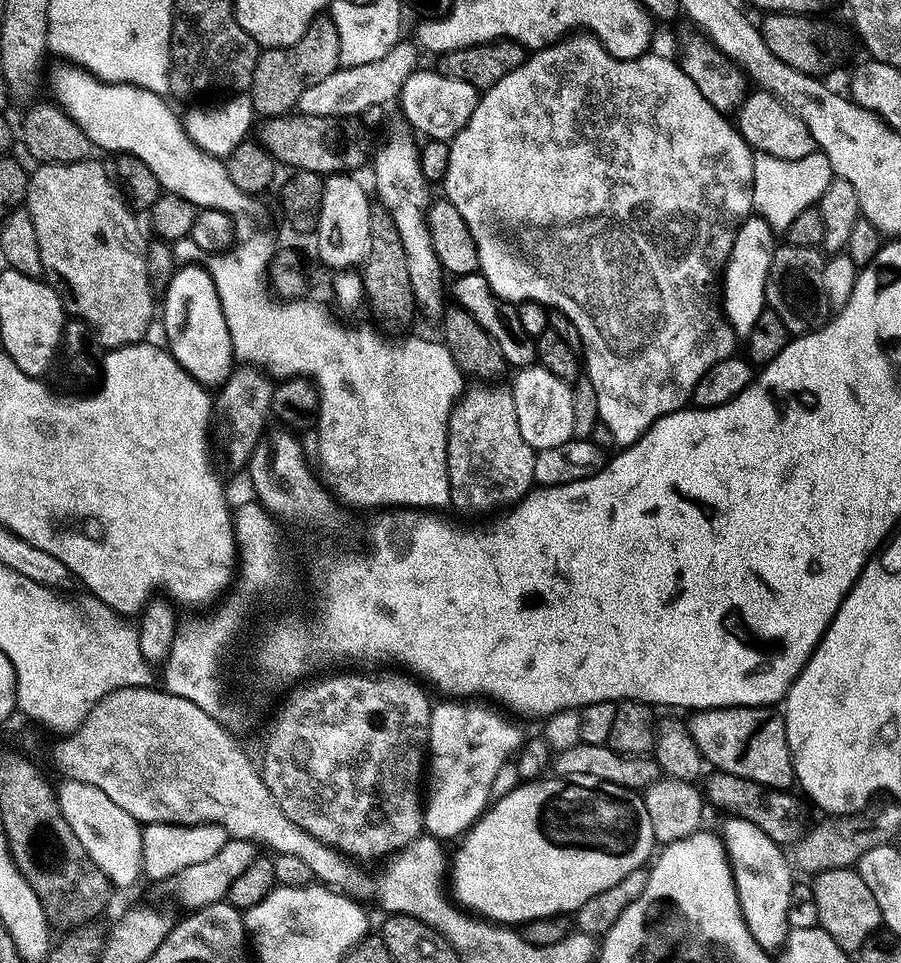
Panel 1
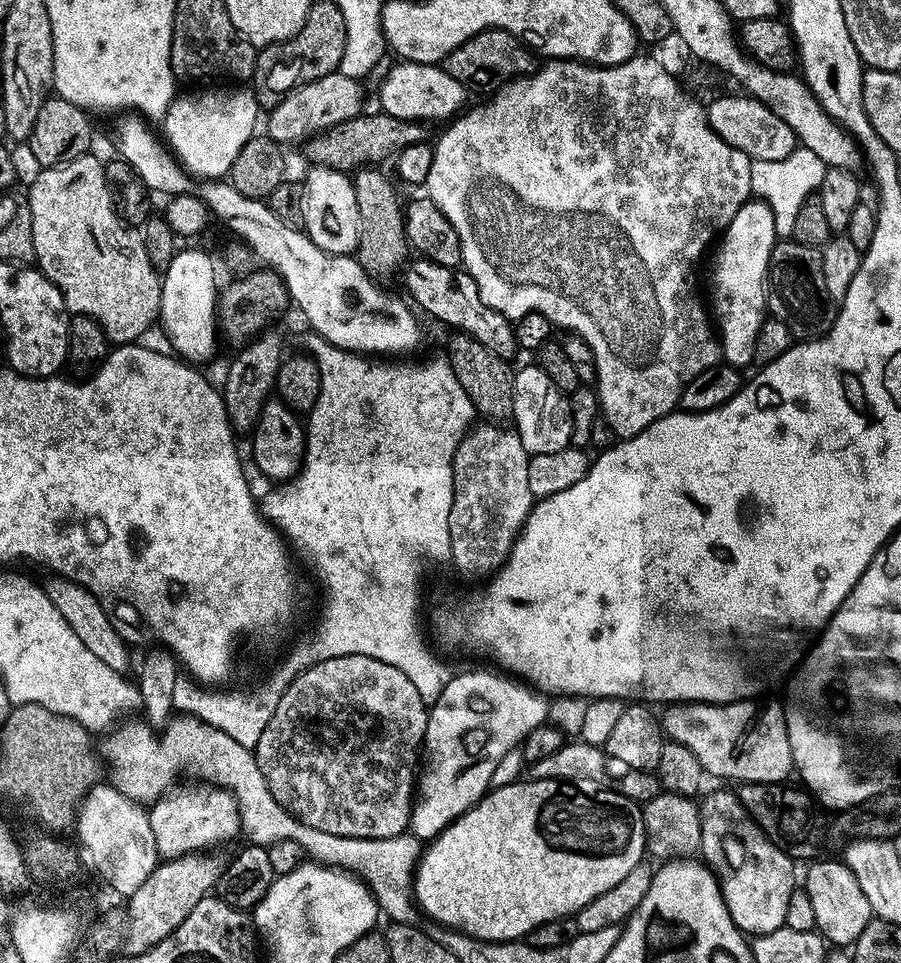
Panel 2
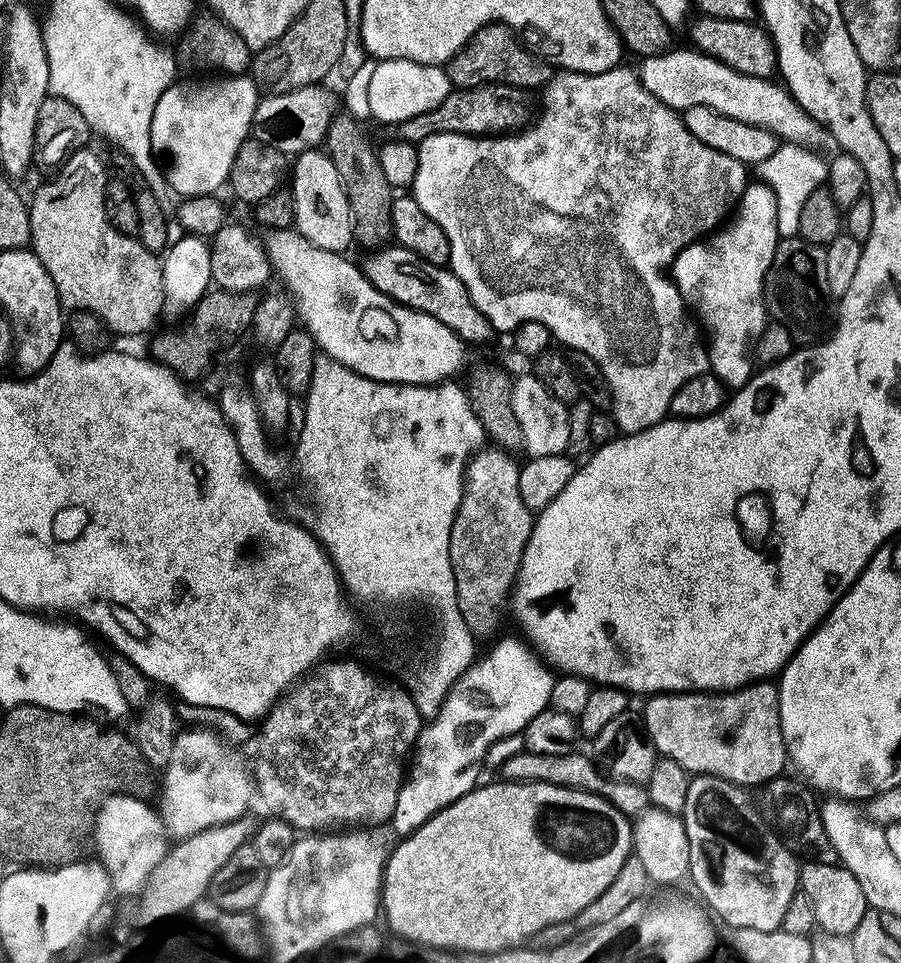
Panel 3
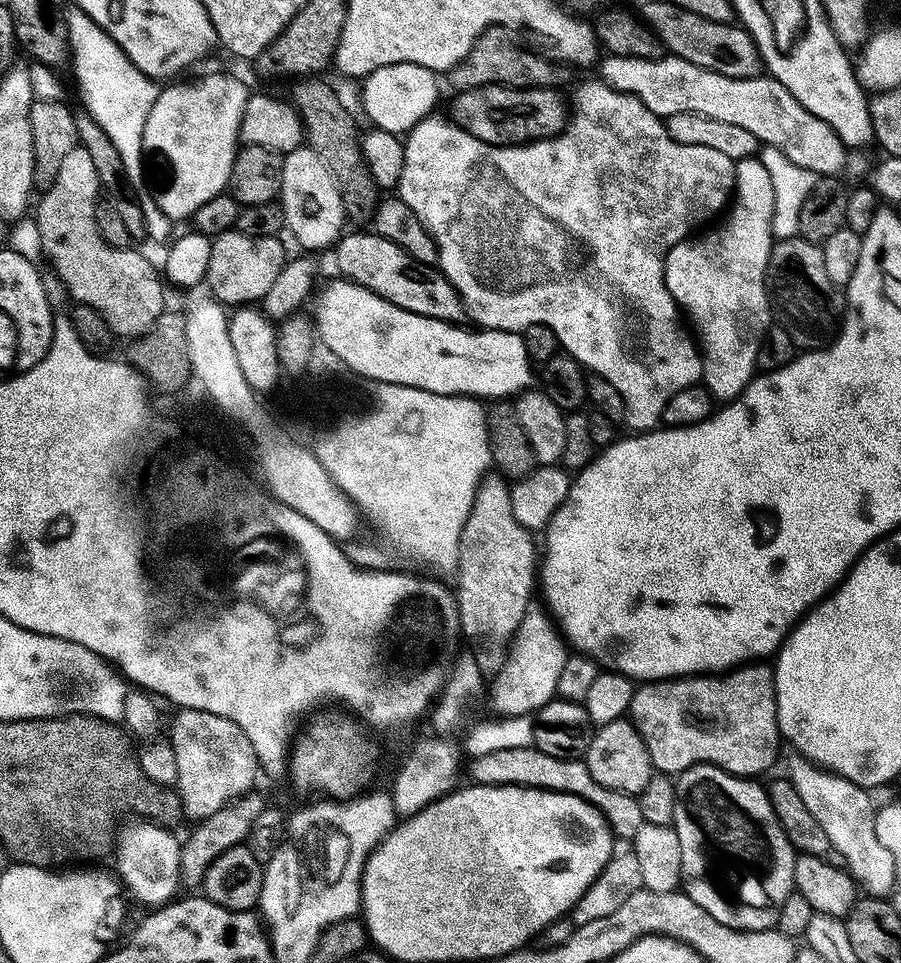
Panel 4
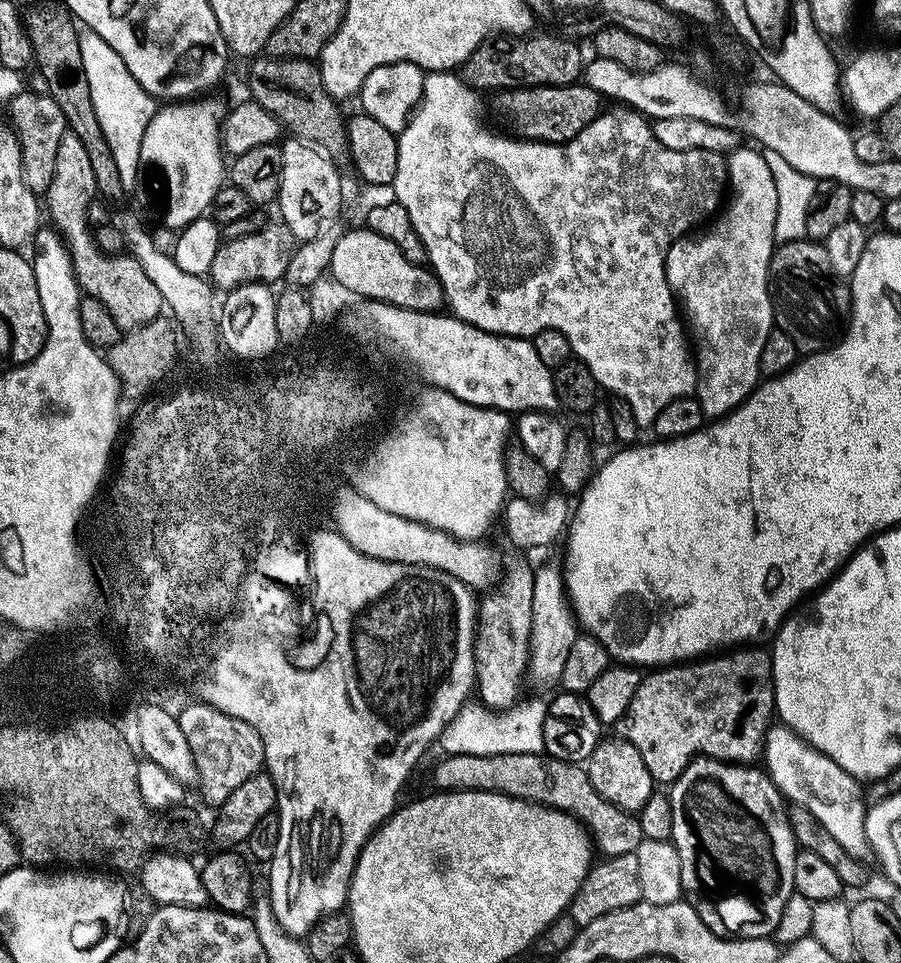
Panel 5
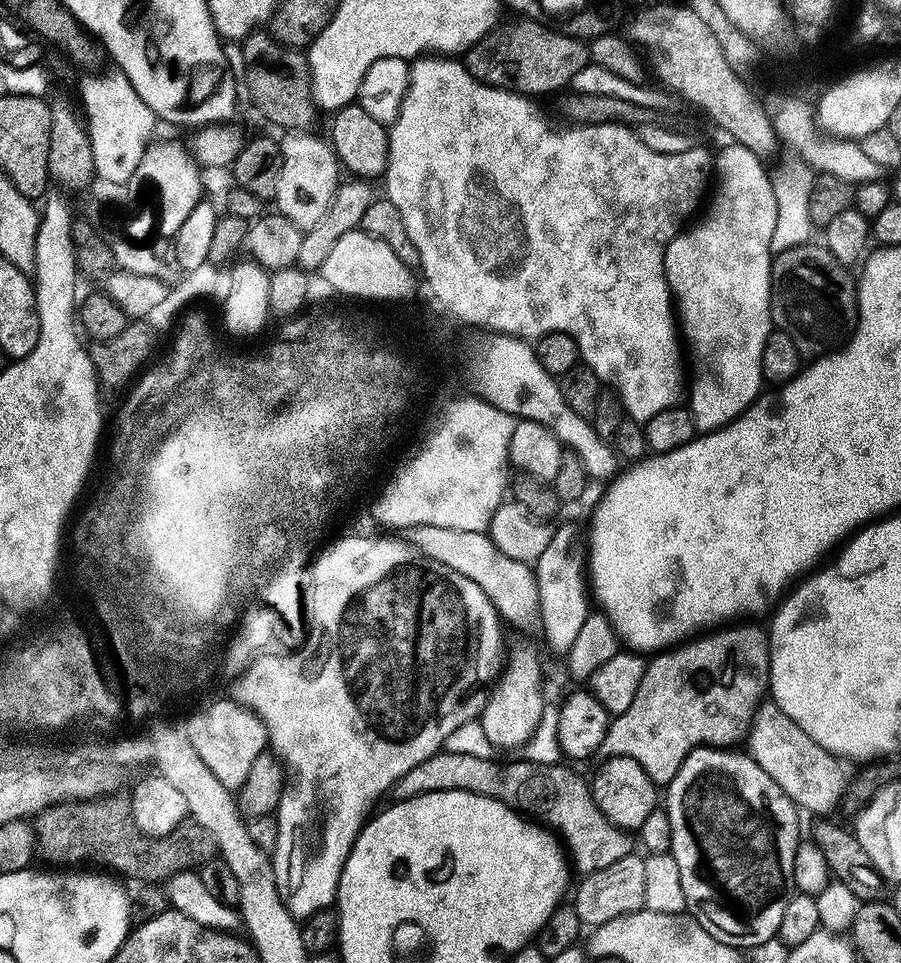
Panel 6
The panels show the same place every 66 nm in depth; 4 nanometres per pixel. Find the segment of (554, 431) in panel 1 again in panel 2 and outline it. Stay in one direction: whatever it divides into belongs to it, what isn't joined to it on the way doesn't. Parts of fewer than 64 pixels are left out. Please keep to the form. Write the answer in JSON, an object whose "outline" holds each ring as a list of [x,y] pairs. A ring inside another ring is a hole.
{"outline":[[[529,366],[516,372],[512,420],[522,446],[532,456],[554,454],[570,445],[572,420],[569,397],[558,390],[558,386],[554,386],[554,382],[550,382],[550,378],[546,378],[538,367]]]}

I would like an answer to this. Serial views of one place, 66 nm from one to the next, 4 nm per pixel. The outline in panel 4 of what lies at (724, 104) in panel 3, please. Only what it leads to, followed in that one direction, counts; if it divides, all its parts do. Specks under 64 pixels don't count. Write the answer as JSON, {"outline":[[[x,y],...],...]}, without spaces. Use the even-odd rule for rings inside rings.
{"outline":[[[665,54],[659,60],[640,57],[605,55],[599,61],[599,79],[619,92],[628,92],[638,97],[653,114],[667,118],[674,114],[706,114],[721,122],[731,122],[750,130],[761,145],[776,147],[790,161],[798,166],[808,167],[820,176],[835,176],[845,171],[844,143],[838,134],[822,118],[810,114],[782,82],[773,80],[767,74],[754,78],[726,78],[714,70],[694,66],[682,58]]]}

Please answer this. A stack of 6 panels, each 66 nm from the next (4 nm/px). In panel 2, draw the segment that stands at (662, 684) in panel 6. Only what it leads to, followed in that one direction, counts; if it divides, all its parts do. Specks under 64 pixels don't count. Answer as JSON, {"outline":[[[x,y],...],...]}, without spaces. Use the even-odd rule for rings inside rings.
{"outline":[[[745,698],[743,700],[735,700],[729,704],[693,704],[691,702],[681,702],[665,707],[662,712],[662,731],[669,741],[681,743],[698,758],[703,771],[710,777],[721,776],[724,780],[736,780],[735,782],[743,782],[746,784],[784,784],[788,775],[793,775],[794,765],[792,763],[792,751],[790,750],[790,734],[788,733],[788,713],[785,705],[780,704],[776,700],[760,700],[764,698]]]}

